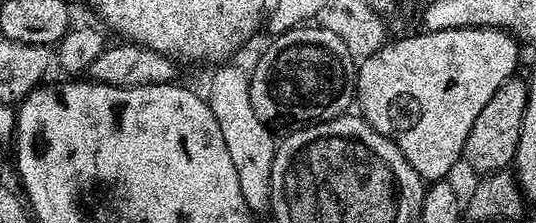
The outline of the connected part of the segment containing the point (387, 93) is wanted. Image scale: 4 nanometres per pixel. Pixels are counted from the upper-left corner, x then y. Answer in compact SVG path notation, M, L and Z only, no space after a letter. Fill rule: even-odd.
M459 27L449 31L434 31L419 34L408 35L405 39L398 40L397 43L388 41L383 47L378 48L373 55L361 58L356 72L356 93L354 99L358 107L360 103L361 109L359 108L359 110L362 112L362 118L374 130L386 136L404 154L408 164L420 174L421 180L440 181L448 177L448 174L452 171L452 166L456 162L458 164L461 162L464 146L466 145L466 137L470 133L478 113L482 113L482 109L486 106L486 101L490 101L490 97L494 97L494 93L498 93L498 89L506 80L513 78L517 74L516 62L520 59L520 51L516 48L518 46L517 40L509 32L500 30L499 27Z

